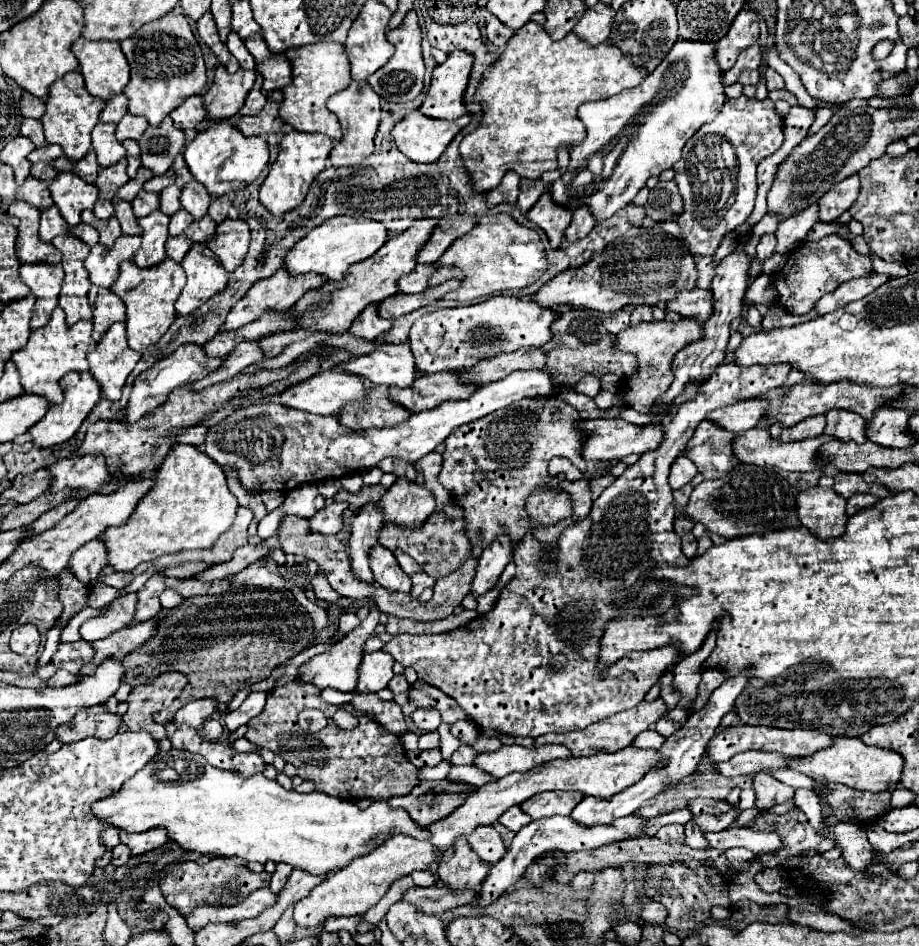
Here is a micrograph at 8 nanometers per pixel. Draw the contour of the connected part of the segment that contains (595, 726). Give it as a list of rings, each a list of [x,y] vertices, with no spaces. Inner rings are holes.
[[[658,697],[656,701],[648,703],[648,701],[642,701],[640,705],[636,705],[634,709],[628,709],[628,711],[620,711],[608,719],[602,719],[598,723],[592,723],[592,727],[586,727],[586,729],[580,729],[580,731],[574,731],[574,733],[568,733],[568,735],[556,735],[556,733],[548,733],[548,735],[540,735],[534,739],[534,745],[544,745],[544,743],[560,743],[560,745],[566,745],[570,749],[570,755],[572,757],[584,757],[584,755],[592,755],[594,751],[598,749],[606,749],[606,751],[620,751],[624,747],[628,747],[634,737],[650,727],[654,727],[654,723],[662,717],[662,713],[666,711],[666,705],[664,701]]]

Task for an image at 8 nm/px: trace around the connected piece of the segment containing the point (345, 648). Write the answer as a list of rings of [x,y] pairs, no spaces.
[[[372,605],[368,617],[360,623],[360,627],[352,629],[340,643],[332,645],[328,651],[320,653],[320,655],[312,657],[310,661],[306,661],[304,665],[300,665],[296,681],[300,681],[300,683],[312,683],[318,689],[332,687],[332,689],[338,689],[338,691],[354,691],[356,689],[356,681],[358,681],[358,665],[362,661],[364,641],[374,633],[378,621],[380,621],[380,611],[378,611],[376,605]]]

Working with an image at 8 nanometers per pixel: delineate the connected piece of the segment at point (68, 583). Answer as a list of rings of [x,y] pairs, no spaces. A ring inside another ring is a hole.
[[[64,571],[64,575],[60,575],[58,581],[60,581],[60,601],[64,603],[64,611],[62,611],[62,615],[60,615],[56,625],[64,627],[74,613],[78,613],[78,611],[82,611],[86,607],[86,599],[90,595],[90,587],[80,583],[68,571]]]

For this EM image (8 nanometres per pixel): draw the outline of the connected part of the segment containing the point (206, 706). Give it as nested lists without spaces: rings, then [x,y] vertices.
[[[198,699],[198,701],[190,701],[186,703],[182,709],[176,711],[174,715],[174,725],[188,725],[192,729],[202,729],[204,721],[216,711],[216,701],[214,699]]]

